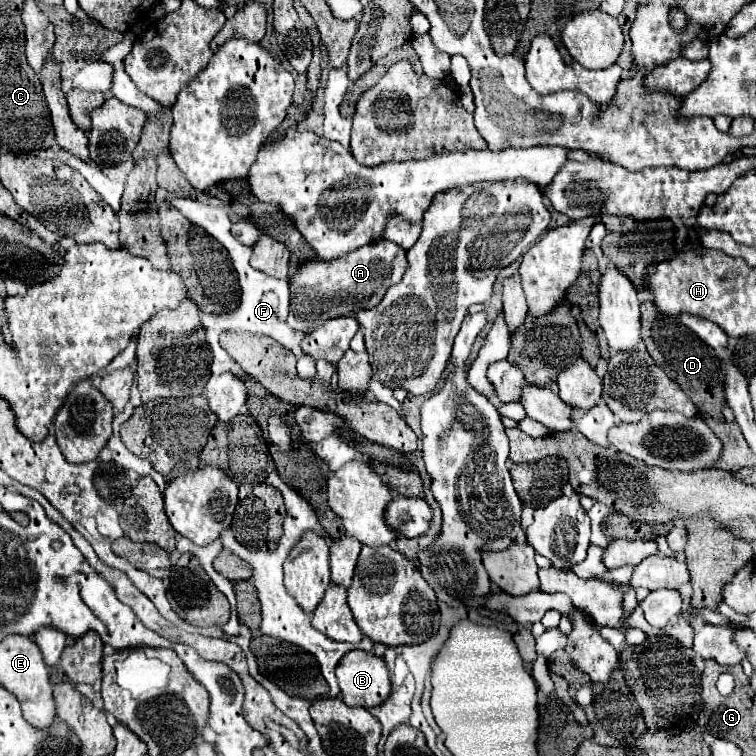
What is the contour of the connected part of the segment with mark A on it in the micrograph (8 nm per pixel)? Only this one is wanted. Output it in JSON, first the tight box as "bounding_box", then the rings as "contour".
{"bounding_box":[287,241,407,327],"contour":[[[377,241],[377,243],[369,243],[363,249],[351,251],[349,255],[341,255],[341,259],[333,259],[333,261],[323,261],[323,259],[307,259],[303,261],[297,271],[289,277],[289,285],[291,285],[291,311],[287,317],[287,323],[291,327],[299,327],[301,321],[315,321],[315,323],[323,323],[327,319],[333,317],[347,317],[359,309],[367,309],[367,307],[377,307],[377,303],[381,303],[385,291],[393,285],[399,283],[403,277],[403,271],[407,267],[407,255],[405,249],[401,249],[399,245],[391,243],[391,241]]]}

